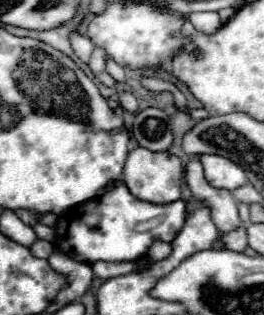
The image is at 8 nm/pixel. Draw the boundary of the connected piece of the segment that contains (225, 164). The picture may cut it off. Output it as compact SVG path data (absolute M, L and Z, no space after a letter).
M201 155L199 161L201 161L203 169L205 169L207 183L217 187L217 189L233 191L233 189L237 189L237 187L247 183L245 171L237 163L225 159L225 157L219 157L219 155Z

